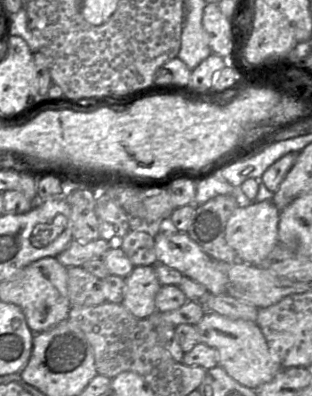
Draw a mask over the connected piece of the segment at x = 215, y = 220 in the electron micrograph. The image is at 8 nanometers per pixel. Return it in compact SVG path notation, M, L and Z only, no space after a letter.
M218 195L195 208L195 216L187 233L217 262L233 264L239 261L235 251L225 239L227 221L237 207L233 196Z

